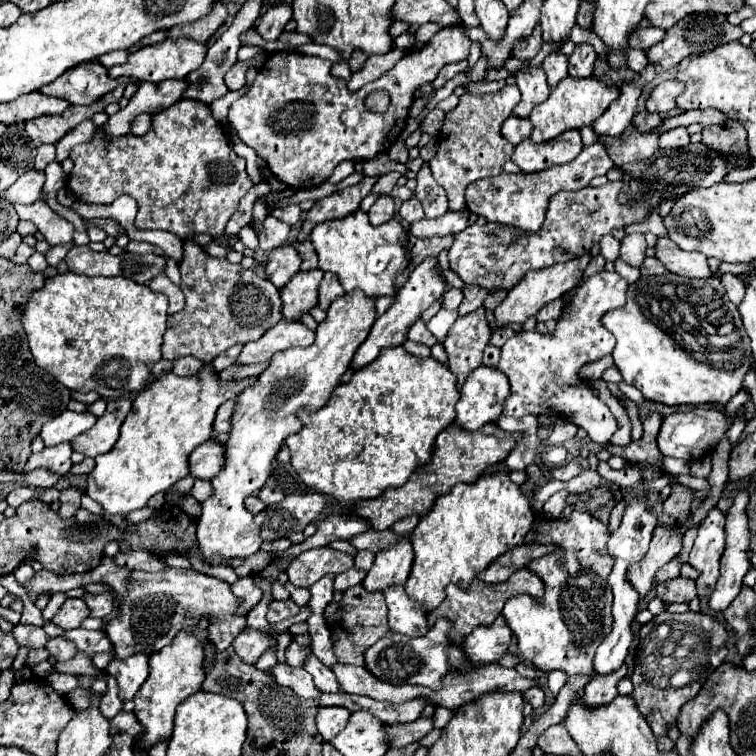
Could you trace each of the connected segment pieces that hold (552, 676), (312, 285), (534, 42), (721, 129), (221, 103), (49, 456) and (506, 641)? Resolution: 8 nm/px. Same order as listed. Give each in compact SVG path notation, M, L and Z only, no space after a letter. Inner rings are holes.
M551 670L547 678L549 678L549 690L551 690L553 694L557 694L557 692L563 688L563 684L567 682L567 674L561 672L561 670Z
M307 270L297 272L289 284L285 284L279 294L283 302L283 318L299 320L301 312L309 312L317 304L317 288L323 278L323 270Z
M535 26L533 34L529 38L525 38L525 40L521 40L515 46L513 56L519 58L519 60L523 60L523 62L529 62L531 58L537 56L537 52L541 50L541 44L543 44L543 40L541 40L541 26Z
M727 120L721 126L705 126L703 128L703 144L723 152L723 154L741 154L747 158L747 138L745 128L737 120Z
M245 86L245 88L239 90L239 92L227 92L221 100L215 100L215 102L211 104L211 110L213 110L213 116L215 116L217 122L221 122L221 124L227 122L227 110L229 110L229 106L231 106L243 92L247 92L247 88L249 88L249 86Z
M69 442L59 444L59 446L47 446L43 452L31 454L25 466L25 472L35 470L35 468L47 468L51 472L57 472L59 476L65 476L73 464L71 454L73 454L73 448Z
M497 616L497 620L489 626L477 626L463 642L463 650L469 656L473 664L489 664L503 658L511 644L513 632L509 630L509 624L503 616Z

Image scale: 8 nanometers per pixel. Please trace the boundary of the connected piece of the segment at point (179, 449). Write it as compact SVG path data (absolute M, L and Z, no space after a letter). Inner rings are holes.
M211 362L203 364L201 370L193 376L177 376L173 372L159 376L155 382L151 382L147 388L143 388L137 394L137 398L133 400L133 408L121 426L121 436L119 436L117 444L113 446L113 450L95 458L97 464L87 480L87 496L101 502L101 506L109 514L127 514L127 512L147 506L147 500L151 496L155 496L157 492L169 490L177 480L181 480L189 474L189 452L193 452L193 448L197 448L199 444L203 444L205 440L211 438L213 416L215 416L217 408L223 402L235 398L251 382L253 382L253 378L227 380L227 382L219 380Z

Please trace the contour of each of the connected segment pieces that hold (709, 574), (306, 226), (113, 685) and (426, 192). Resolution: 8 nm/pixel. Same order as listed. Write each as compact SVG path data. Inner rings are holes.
M713 508L707 518L699 526L699 534L695 538L695 546L689 554L689 564L701 572L697 580L699 596L709 596L717 584L719 576L719 560L725 548L725 514Z
M365 176L359 184L349 186L349 188L345 188L345 190L341 190L341 192L335 192L335 194L331 194L331 196L327 196L327 198L317 200L317 204L307 212L307 218L305 218L305 222L303 222L303 228L301 228L301 232L299 232L299 238L301 238L301 240L303 240L303 238L309 238L311 230L313 230L317 224L325 222L325 220L345 218L345 216L353 214L353 212L359 208L361 200L371 192L371 188L373 188L373 184L377 182L377 178L379 178L379 176Z
M97 674L97 676L103 676L105 678L105 682L107 682L107 692L105 692L105 696L101 698L101 704L99 704L99 710L101 710L101 714L107 718L107 720L111 720L113 716L117 716L119 712L121 712L121 708L123 708L123 702L119 700L119 696L117 696L117 682L113 680L113 676L107 676L107 674Z
M427 162L423 164L423 168L417 172L417 188L415 188L415 196L419 198L419 202L423 204L425 210L425 218L439 218L447 212L447 196L445 192L437 186L437 182L433 180Z

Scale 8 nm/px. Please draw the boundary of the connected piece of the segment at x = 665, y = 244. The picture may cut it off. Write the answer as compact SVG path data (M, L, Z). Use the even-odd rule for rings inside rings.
M659 238L657 246L657 258L665 264L665 268L673 274L685 276L685 278L711 278L713 272L707 264L707 258L699 252L685 252L673 244L669 238Z

